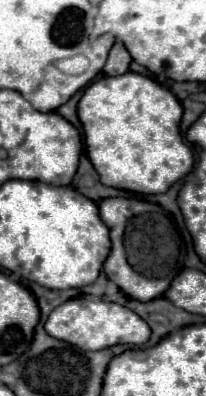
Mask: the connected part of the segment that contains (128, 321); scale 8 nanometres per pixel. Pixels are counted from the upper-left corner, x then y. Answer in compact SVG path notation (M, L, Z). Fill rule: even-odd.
M83 294L54 308L44 328L52 338L58 338L72 346L88 348L88 350L104 350L116 344L142 346L150 338L150 326L136 312L128 310L126 306L104 302L101 298Z

